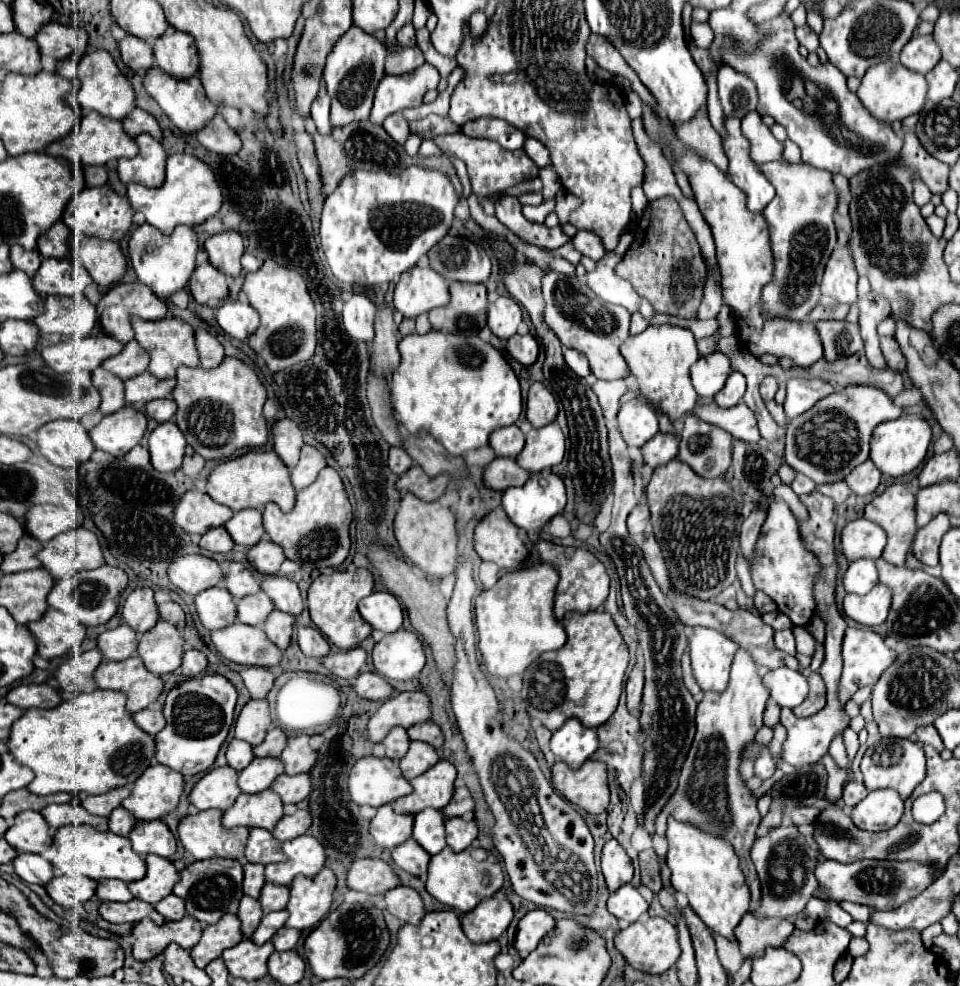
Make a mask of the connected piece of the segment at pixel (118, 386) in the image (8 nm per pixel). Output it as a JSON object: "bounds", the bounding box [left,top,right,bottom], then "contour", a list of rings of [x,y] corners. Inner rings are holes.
{"bounds":[92,367,124,415],"contour":[[[98,367],[92,371],[92,385],[102,395],[102,403],[98,409],[102,415],[110,415],[124,407],[124,381],[122,379]]]}

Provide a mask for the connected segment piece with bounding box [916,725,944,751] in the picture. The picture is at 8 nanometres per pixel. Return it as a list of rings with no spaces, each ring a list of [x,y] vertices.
[[[934,725],[918,727],[918,729],[916,729],[916,735],[918,735],[918,741],[920,741],[920,743],[930,743],[936,751],[942,751],[942,749],[944,749],[942,739],[938,737],[938,731],[934,729]]]

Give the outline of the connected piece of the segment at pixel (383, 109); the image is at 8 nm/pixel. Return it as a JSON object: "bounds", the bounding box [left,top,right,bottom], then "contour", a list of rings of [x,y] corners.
{"bounds":[370,63,439,125],"contour":[[[428,63],[404,75],[384,75],[374,95],[370,121],[374,125],[382,125],[388,115],[406,107],[422,105],[424,93],[428,89],[436,89],[439,81],[438,71]]]}

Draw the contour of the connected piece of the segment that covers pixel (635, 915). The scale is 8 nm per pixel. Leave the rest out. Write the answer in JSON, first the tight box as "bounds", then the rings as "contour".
{"bounds":[608,883,650,923],"contour":[[[632,883],[622,885],[608,897],[608,911],[614,917],[628,921],[628,923],[638,921],[648,911],[648,907],[650,905],[646,903],[646,899],[638,893],[638,889]]]}

